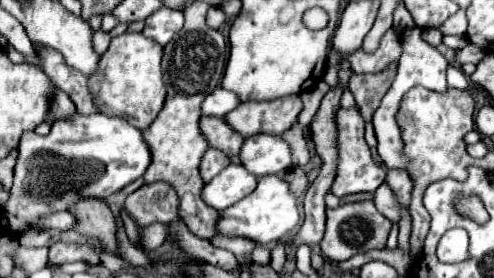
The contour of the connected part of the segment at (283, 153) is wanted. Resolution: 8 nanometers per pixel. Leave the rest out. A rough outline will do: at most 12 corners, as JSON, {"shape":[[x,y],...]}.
{"shape":[[260,133],[246,139],[240,159],[258,177],[292,165],[282,137]]}

